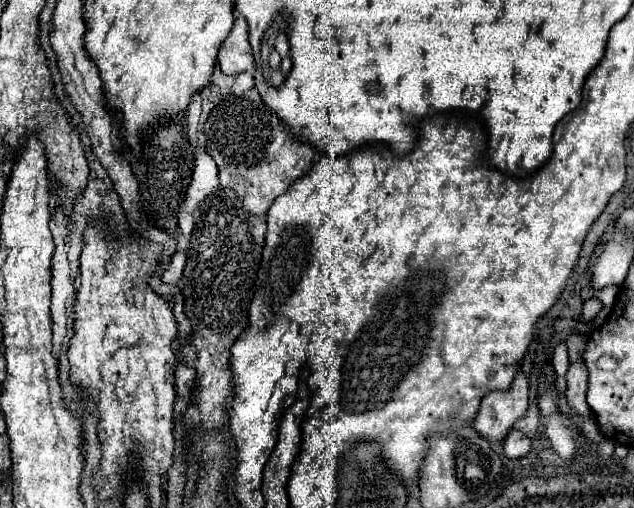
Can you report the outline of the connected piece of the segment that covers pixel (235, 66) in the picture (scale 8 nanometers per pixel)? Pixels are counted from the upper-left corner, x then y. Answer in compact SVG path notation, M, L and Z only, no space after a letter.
M238 16L234 20L230 36L224 40L224 44L220 48L218 64L220 64L220 70L228 76L236 76L240 72L254 68L252 48L250 48L250 42L248 42L244 16Z

